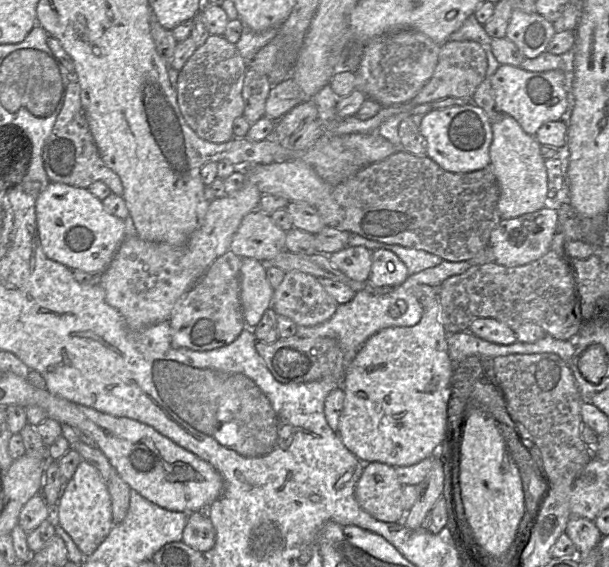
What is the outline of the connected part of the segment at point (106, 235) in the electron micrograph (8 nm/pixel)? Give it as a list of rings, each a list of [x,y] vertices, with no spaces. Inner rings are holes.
[[[49,182],[36,200],[35,211],[44,254],[70,270],[103,273],[125,239],[124,219],[107,212],[87,188]]]

